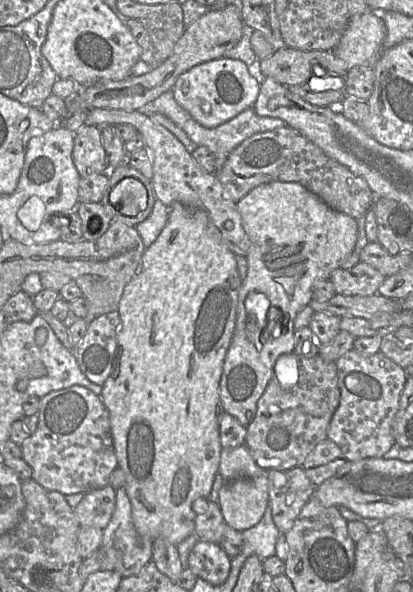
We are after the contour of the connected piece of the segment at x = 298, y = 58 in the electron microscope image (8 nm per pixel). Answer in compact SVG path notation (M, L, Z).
M291 47L276 50L271 56L259 61L260 75L272 77L285 87L306 83L312 76L317 78L326 73L345 77L349 68L331 50L301 51Z

